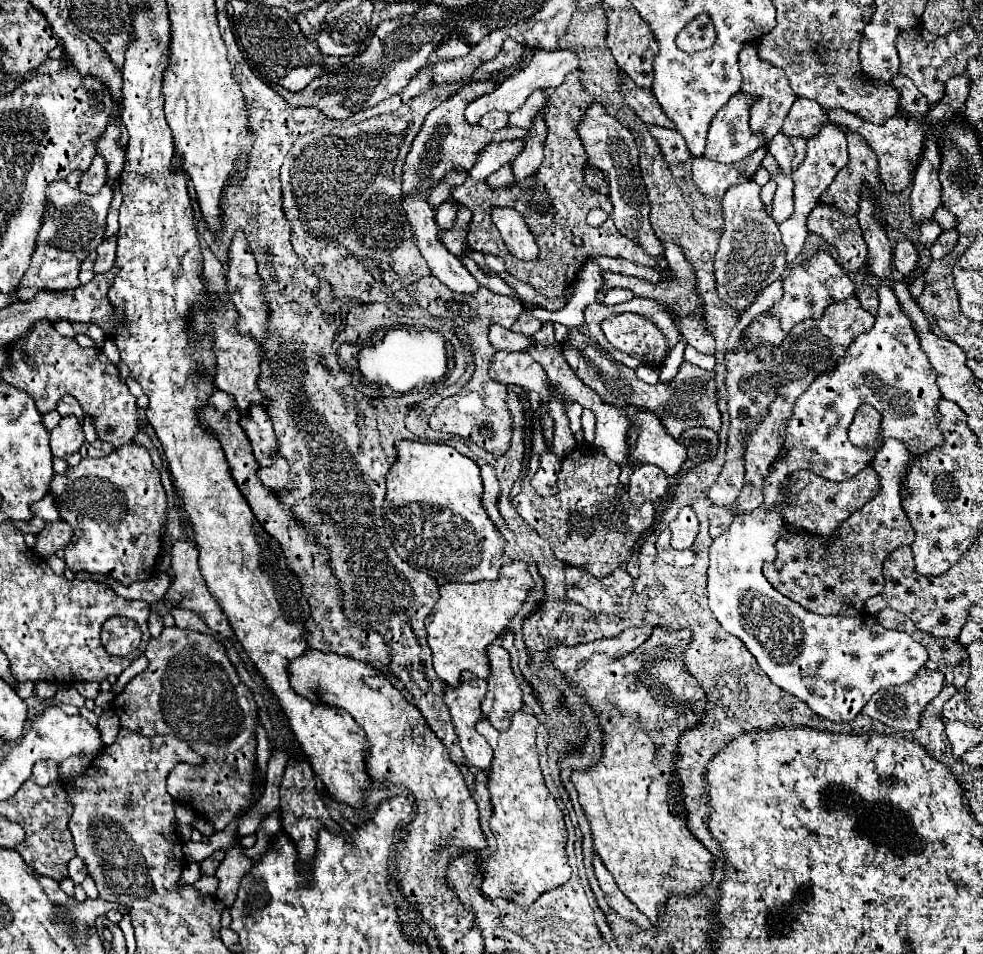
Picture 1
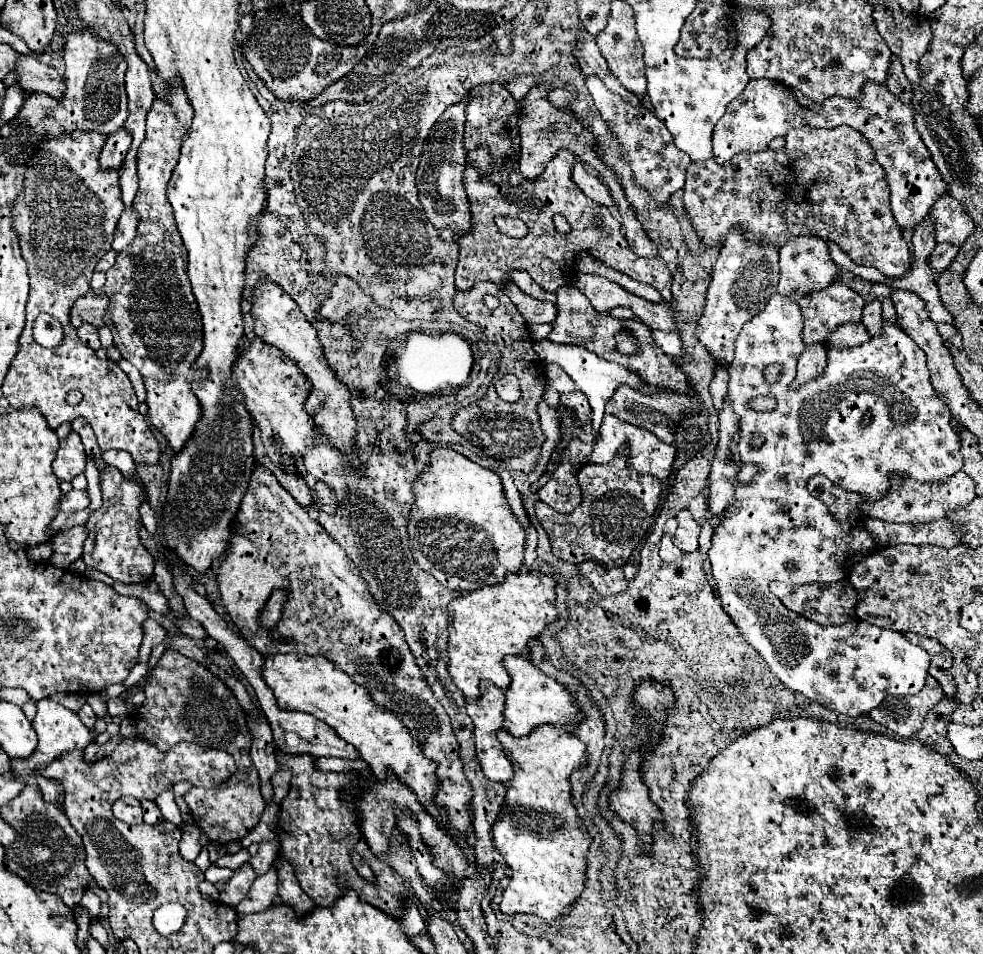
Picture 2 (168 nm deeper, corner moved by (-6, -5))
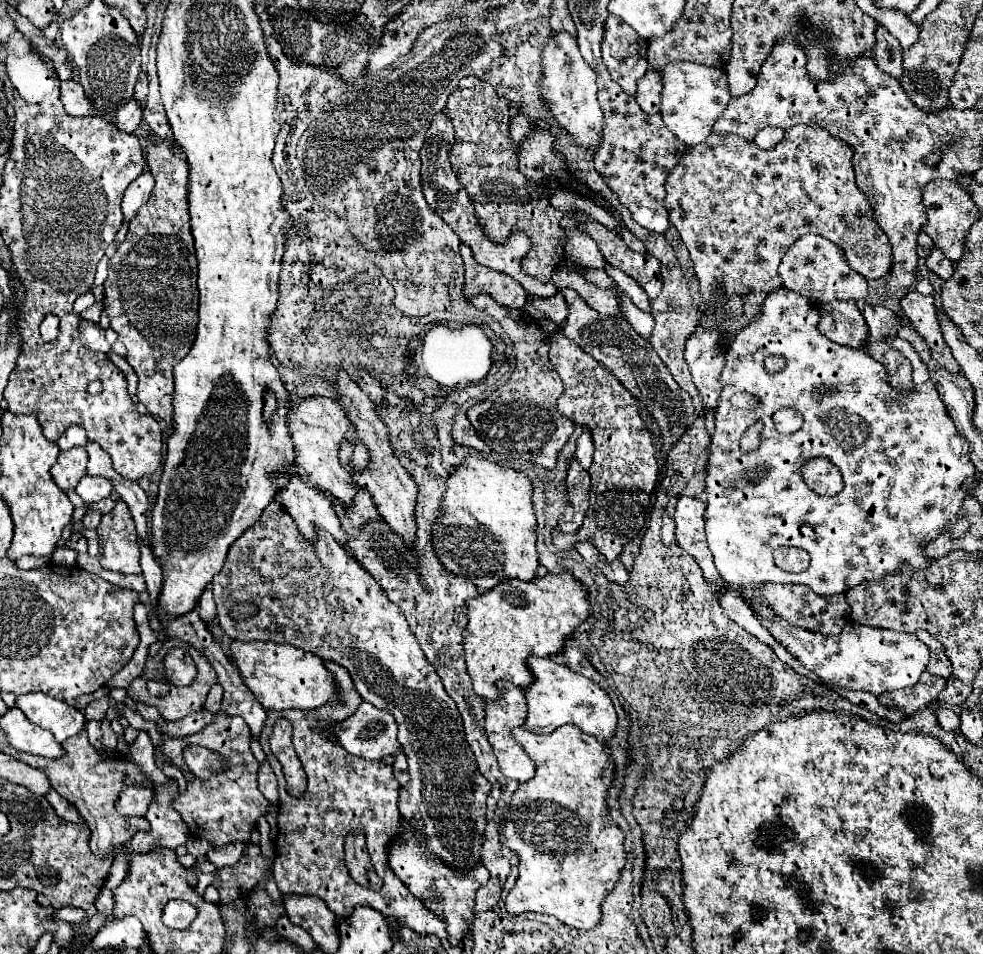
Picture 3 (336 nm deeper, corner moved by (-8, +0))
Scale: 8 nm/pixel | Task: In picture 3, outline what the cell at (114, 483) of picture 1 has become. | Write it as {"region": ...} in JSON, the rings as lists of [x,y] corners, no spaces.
{"region":[[[119,498],[109,516],[101,518],[99,532],[99,562],[105,570],[115,570],[123,574],[141,574],[139,558],[141,550],[137,544],[135,522],[127,504]]]}

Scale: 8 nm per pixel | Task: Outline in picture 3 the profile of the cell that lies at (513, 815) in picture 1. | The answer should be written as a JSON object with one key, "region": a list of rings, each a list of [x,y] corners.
{"region":[[[519,726],[513,728],[513,738],[535,762],[535,776],[515,790],[513,800],[505,810],[503,842],[519,856],[519,878],[507,894],[507,912],[551,914],[573,928],[589,930],[599,922],[601,902],[617,882],[619,870],[625,866],[625,836],[611,820],[605,804],[605,792],[613,778],[613,760],[603,742],[581,732],[577,726],[561,726],[545,736]]]}

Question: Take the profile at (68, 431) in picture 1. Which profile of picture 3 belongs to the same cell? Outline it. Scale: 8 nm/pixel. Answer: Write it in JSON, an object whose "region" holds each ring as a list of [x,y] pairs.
{"region":[[[75,446],[59,454],[57,462],[51,466],[51,476],[61,490],[75,490],[75,484],[87,474],[87,452],[83,446]]]}

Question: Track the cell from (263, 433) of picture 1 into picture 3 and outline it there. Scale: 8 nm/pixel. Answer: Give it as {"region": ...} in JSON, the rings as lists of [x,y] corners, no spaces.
{"region":[[[289,474],[289,484],[281,488],[281,492],[277,492],[277,500],[297,522],[299,532],[305,534],[307,540],[313,540],[315,536],[313,524],[315,524],[331,532],[339,540],[339,544],[347,542],[347,534],[343,532],[329,498],[313,486],[299,484],[295,474]]]}

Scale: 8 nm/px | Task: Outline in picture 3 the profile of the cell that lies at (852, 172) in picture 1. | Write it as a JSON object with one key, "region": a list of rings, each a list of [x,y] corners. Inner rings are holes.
{"region":[[[793,126],[789,130],[785,130],[785,136],[783,140],[769,148],[769,150],[763,150],[763,148],[757,148],[755,142],[747,142],[743,140],[741,136],[717,136],[717,134],[711,134],[703,144],[697,144],[697,146],[691,146],[687,148],[685,156],[679,160],[679,164],[669,172],[669,178],[665,182],[665,190],[667,190],[667,196],[665,196],[665,208],[669,210],[669,220],[673,222],[673,226],[679,230],[681,234],[681,240],[683,244],[687,246],[689,250],[689,256],[693,260],[693,268],[695,268],[695,274],[701,282],[701,304],[699,304],[699,310],[701,310],[701,324],[703,326],[717,326],[721,324],[729,336],[729,340],[733,340],[733,336],[743,328],[747,326],[751,320],[755,320],[755,316],[759,314],[761,310],[761,302],[765,300],[767,292],[771,292],[773,288],[779,288],[781,286],[781,278],[777,274],[777,268],[779,268],[779,262],[783,258],[783,254],[787,252],[787,248],[801,236],[805,234],[821,234],[825,238],[829,238],[831,242],[839,244],[843,250],[845,250],[845,256],[847,256],[847,262],[853,270],[857,270],[859,274],[863,274],[865,278],[883,278],[889,274],[889,268],[893,266],[893,248],[889,248],[889,238],[885,236],[885,232],[881,232],[881,228],[877,228],[877,224],[873,224],[873,206],[865,200],[865,194],[857,188],[857,182],[855,182],[855,172],[853,172],[853,166],[851,166],[851,158],[853,158],[854,150],[851,146],[844,144],[841,140],[837,140],[830,136],[830,134],[822,128],[813,126]],[[717,284],[723,284],[723,288],[727,290],[727,296],[733,296],[733,294],[743,294],[747,292],[749,296],[745,298],[745,314],[743,318],[739,320],[731,320],[731,318],[709,318],[707,320],[707,306],[711,302],[711,292]]]}

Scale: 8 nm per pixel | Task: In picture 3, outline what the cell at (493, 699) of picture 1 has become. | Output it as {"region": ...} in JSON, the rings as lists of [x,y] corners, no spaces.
{"region":[[[529,656],[527,668],[533,676],[533,682],[523,690],[527,700],[527,720],[525,728],[539,734],[551,734],[563,724],[573,724],[587,734],[593,734],[597,740],[605,742],[613,736],[617,726],[617,712],[611,698],[589,678],[573,672],[571,668],[553,662],[551,658]]]}

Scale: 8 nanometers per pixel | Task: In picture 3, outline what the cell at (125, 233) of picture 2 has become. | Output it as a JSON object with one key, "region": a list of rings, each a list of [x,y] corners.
{"region":[[[143,172],[137,180],[133,180],[133,184],[129,184],[129,188],[125,190],[125,198],[123,198],[123,222],[131,222],[133,216],[137,214],[137,210],[141,206],[147,204],[149,196],[153,190],[153,176],[149,172]]]}

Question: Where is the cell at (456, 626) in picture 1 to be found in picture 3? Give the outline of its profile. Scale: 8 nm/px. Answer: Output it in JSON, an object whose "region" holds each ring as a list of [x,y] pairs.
{"region":[[[569,572],[537,576],[529,582],[505,580],[489,592],[469,598],[463,648],[473,690],[485,700],[495,700],[499,696],[495,688],[497,680],[507,680],[521,688],[531,684],[533,678],[527,670],[525,658],[531,654],[551,656],[561,652],[573,628],[579,626],[589,612],[587,590]]]}

